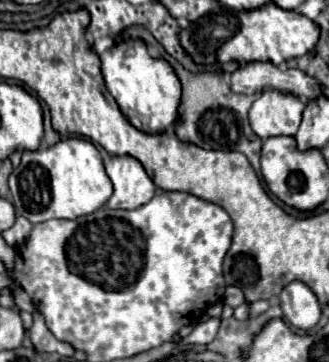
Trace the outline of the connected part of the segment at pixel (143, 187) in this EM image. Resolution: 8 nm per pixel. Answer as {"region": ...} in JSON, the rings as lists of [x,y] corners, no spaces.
{"region":[[[111,156],[105,170],[113,182],[113,196],[107,200],[107,208],[135,210],[155,196],[155,184],[135,158]]]}

